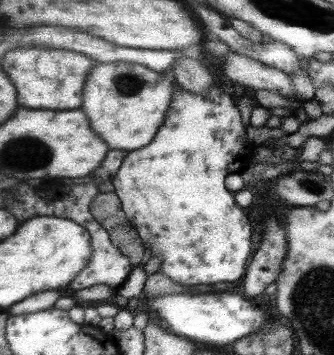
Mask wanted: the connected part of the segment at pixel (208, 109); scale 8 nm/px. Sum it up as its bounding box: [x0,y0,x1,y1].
[114,83,256,286]

